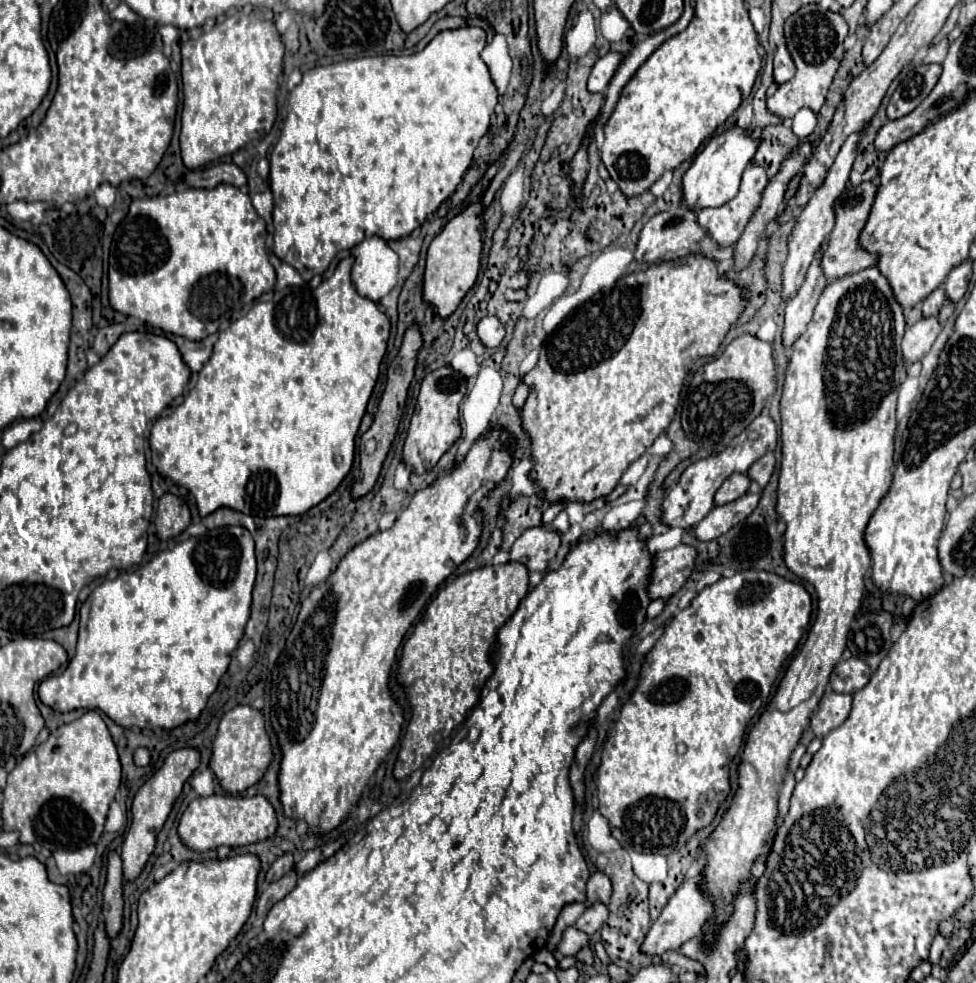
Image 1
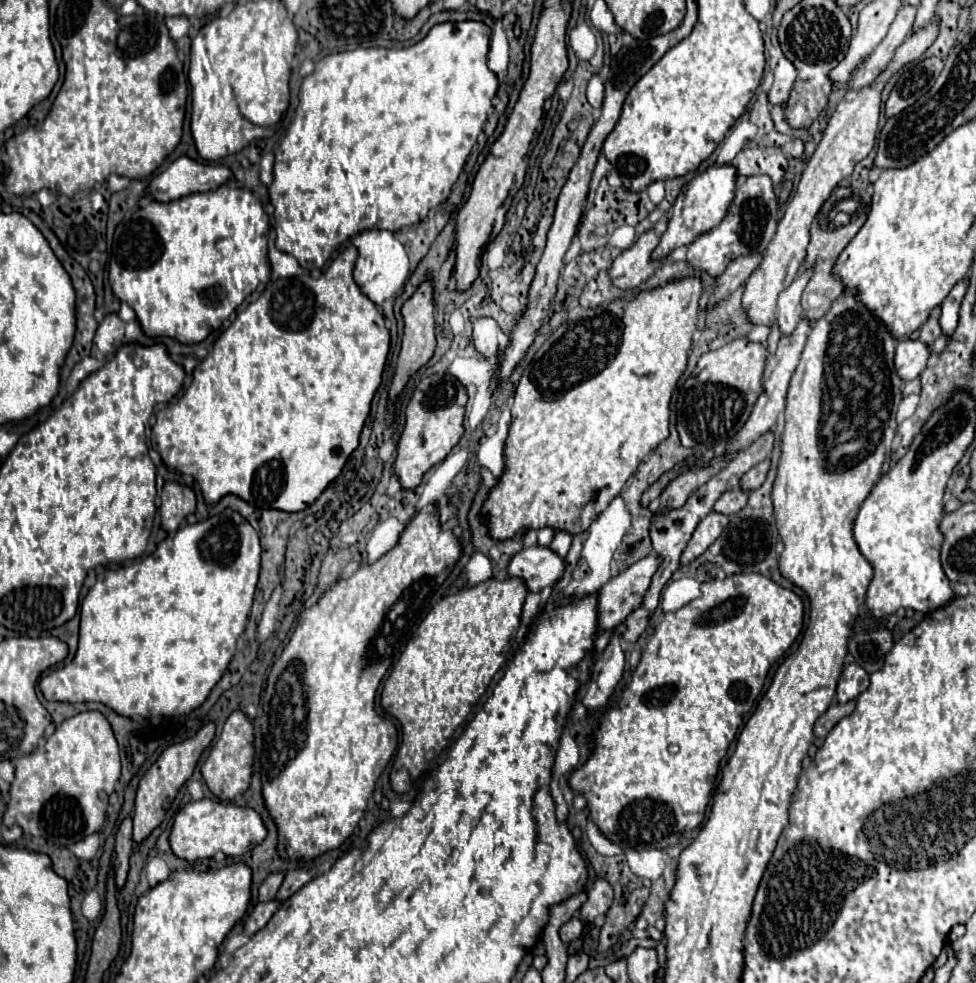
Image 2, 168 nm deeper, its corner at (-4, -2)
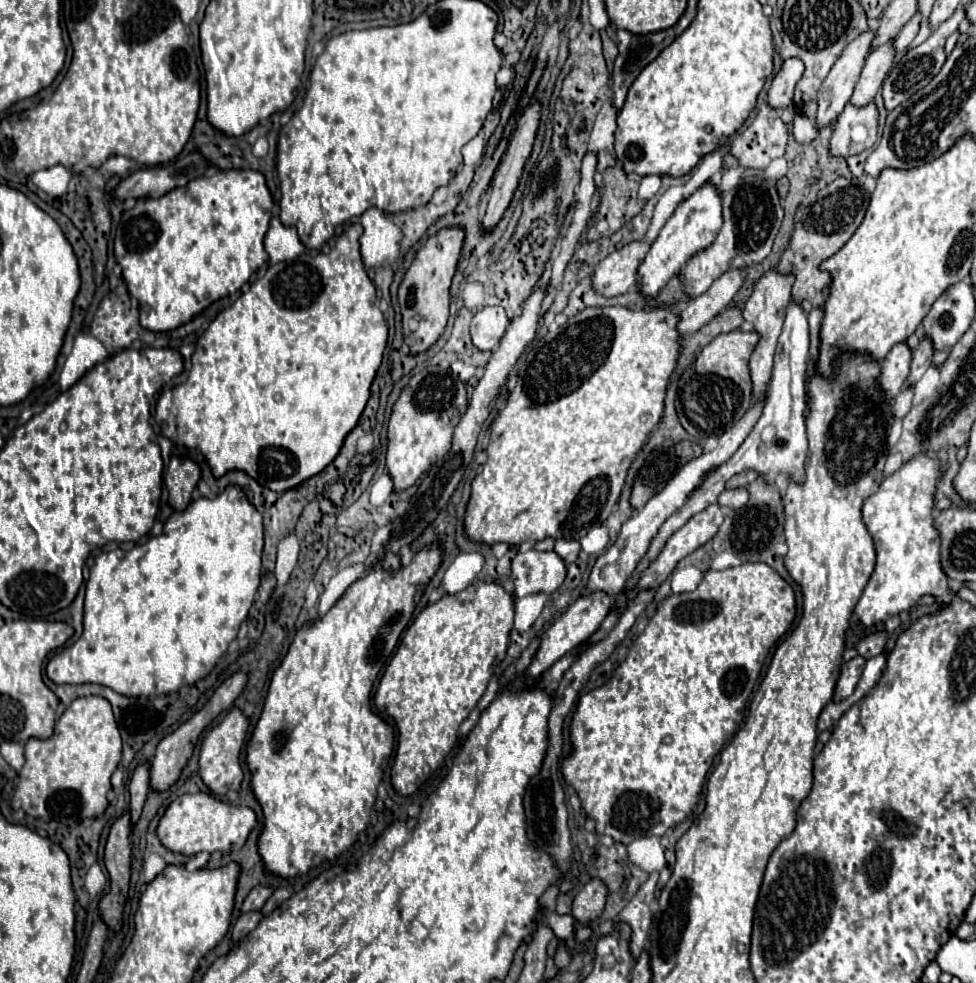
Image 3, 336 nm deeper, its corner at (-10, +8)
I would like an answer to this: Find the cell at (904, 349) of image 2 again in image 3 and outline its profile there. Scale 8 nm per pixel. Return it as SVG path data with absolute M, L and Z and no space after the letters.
M905 341L897 343L885 355L883 359L885 367L881 369L881 387L885 387L885 395L889 395L889 399L893 399L905 385L911 373L911 359L913 359L913 349Z

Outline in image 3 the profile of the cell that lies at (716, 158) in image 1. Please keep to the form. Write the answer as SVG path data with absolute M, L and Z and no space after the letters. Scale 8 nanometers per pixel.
M705 183L675 209L675 213L667 219L667 223L659 231L659 237L655 239L645 261L639 267L641 293L645 293L647 297L657 297L659 289L671 279L671 275L679 273L685 267L685 263L689 261L691 255L695 255L697 251L701 251L713 243L721 225L723 225L721 193L719 193L717 185Z

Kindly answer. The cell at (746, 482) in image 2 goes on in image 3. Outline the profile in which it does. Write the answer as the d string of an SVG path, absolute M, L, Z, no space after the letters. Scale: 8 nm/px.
M743 471L741 475L733 475L733 479L729 479L727 487L735 489L735 487L747 487L749 483L753 483L759 477L757 471Z

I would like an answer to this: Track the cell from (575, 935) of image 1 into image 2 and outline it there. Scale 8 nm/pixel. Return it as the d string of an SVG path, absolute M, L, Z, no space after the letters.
M571 917L571 921L567 921L567 923L559 929L559 937L561 937L563 943L569 943L569 941L581 937L581 933L583 933L583 923L581 923L581 919L577 919L577 917Z

